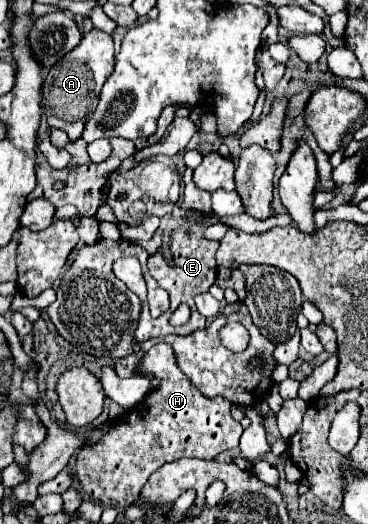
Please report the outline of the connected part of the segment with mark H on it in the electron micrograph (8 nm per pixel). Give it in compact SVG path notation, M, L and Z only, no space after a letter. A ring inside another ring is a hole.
M168 344L150 348L140 360L138 368L156 378L158 388L150 390L140 408L130 410L122 418L110 420L108 432L100 442L86 444L76 454L76 480L80 492L110 508L126 508L138 504L140 488L148 476L166 462L178 458L216 458L220 452L236 448L242 436L242 426L230 414L232 404L222 398L208 400L188 378L180 372Z

